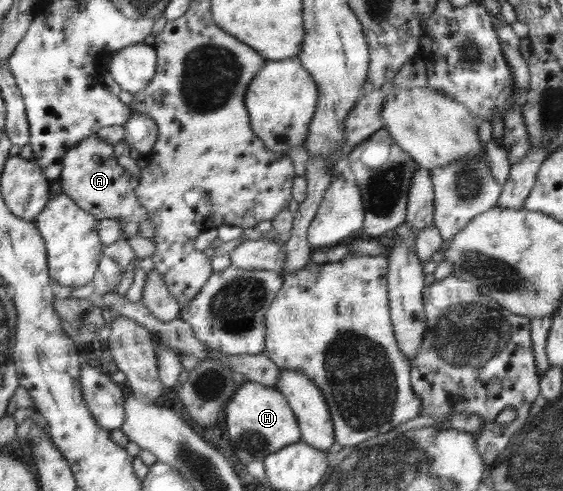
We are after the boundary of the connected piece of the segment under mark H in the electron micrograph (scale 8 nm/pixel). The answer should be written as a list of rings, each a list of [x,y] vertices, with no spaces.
[[[245,381],[242,386],[237,387],[225,410],[230,444],[239,466],[246,467],[254,459],[263,461],[276,450],[301,441],[298,419],[286,397],[275,388],[265,387],[254,381]]]

